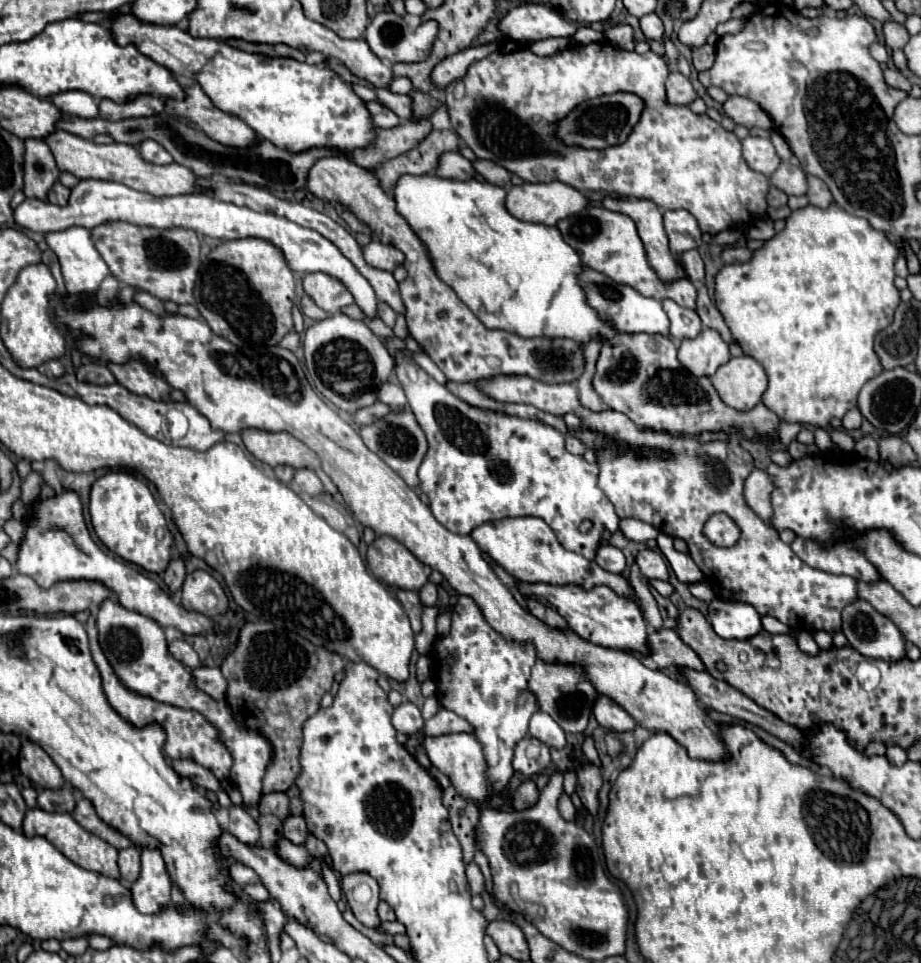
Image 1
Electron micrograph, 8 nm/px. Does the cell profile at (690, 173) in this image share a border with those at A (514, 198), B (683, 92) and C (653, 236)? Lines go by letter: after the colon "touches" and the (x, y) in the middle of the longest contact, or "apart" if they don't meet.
A: touches (555, 180)
B: touches (665, 93)
C: touches (647, 199)

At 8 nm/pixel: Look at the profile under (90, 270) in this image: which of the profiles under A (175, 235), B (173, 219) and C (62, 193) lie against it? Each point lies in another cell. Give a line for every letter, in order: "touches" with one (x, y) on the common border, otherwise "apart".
A: touches (99, 252)
B: touches (68, 228)
C: apart

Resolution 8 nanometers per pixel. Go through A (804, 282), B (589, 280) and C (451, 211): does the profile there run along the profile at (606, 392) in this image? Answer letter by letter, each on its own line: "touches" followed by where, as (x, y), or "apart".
A: touches (772, 410)
B: touches (643, 332)
C: touches (611, 337)

